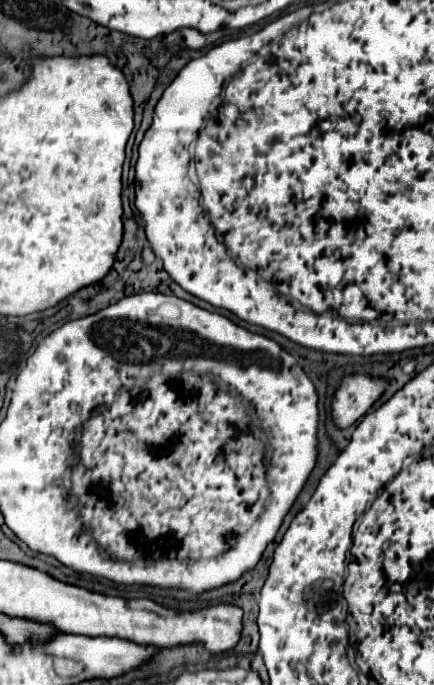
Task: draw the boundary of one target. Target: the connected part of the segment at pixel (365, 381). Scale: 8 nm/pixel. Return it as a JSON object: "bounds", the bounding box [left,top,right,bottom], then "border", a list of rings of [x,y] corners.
{"bounds":[332,375,386,427],"border":[[[354,375],[346,377],[340,383],[340,389],[336,391],[334,403],[332,403],[332,415],[338,427],[350,427],[358,417],[362,417],[372,403],[382,395],[386,387],[384,379]]]}

